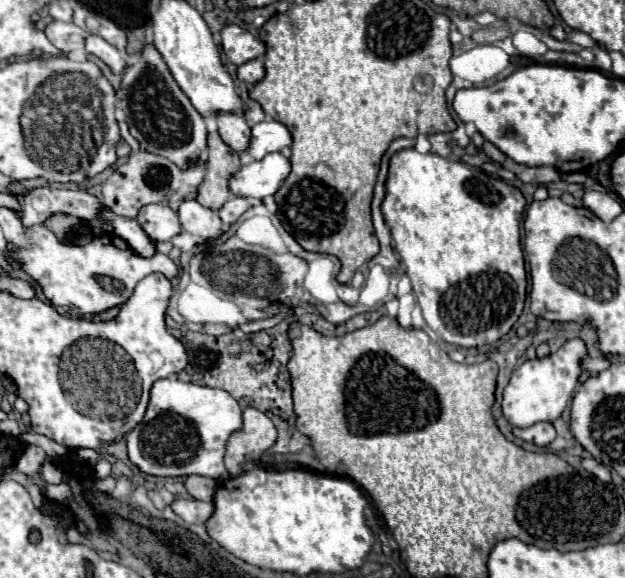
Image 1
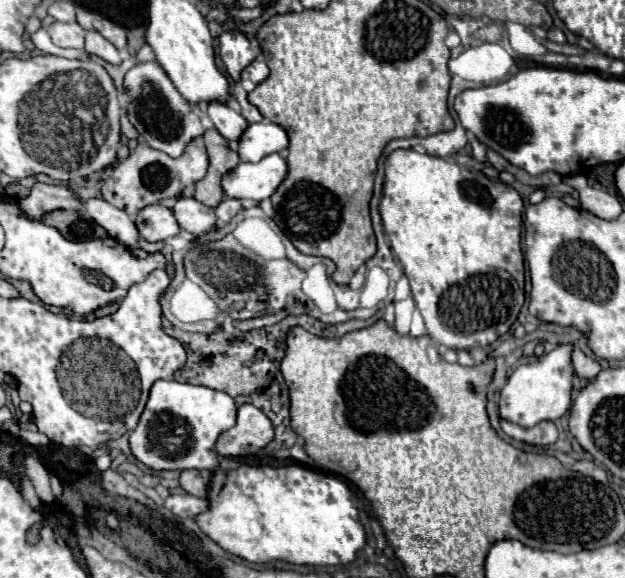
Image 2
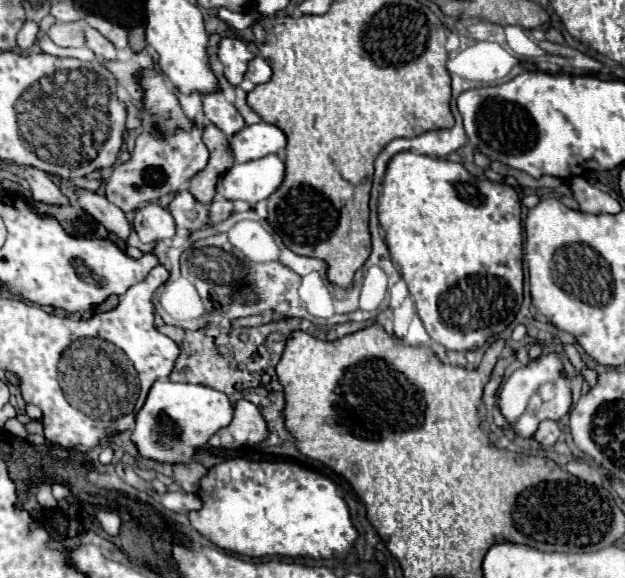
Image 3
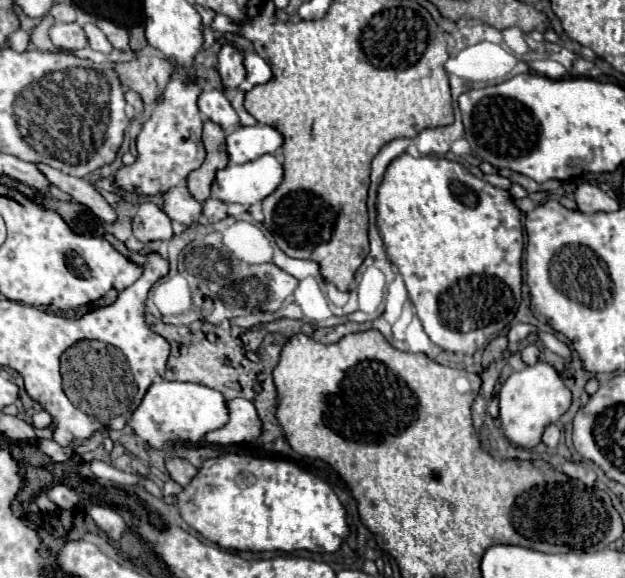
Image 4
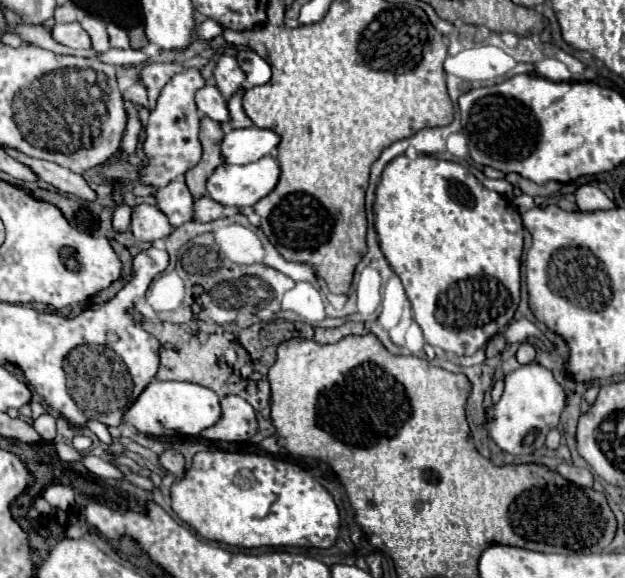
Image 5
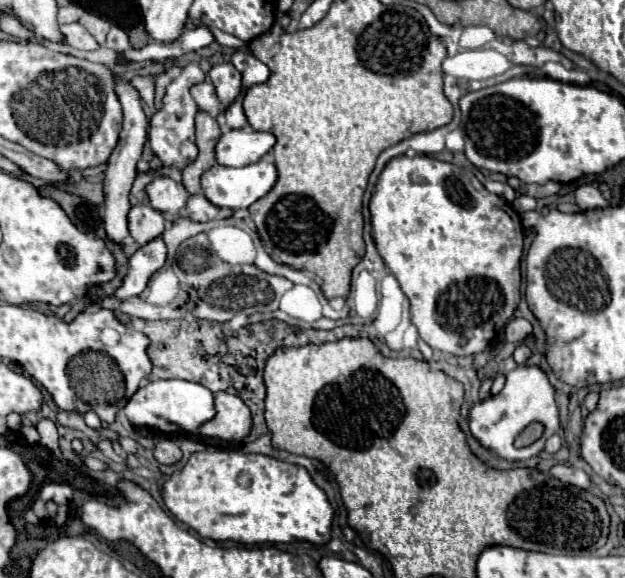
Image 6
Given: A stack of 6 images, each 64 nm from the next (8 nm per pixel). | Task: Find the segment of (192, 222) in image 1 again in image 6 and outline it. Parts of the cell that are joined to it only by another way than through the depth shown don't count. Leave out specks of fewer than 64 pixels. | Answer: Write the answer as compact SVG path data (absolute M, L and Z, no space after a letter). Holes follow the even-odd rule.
M154 178L148 188L148 198L152 208L164 212L164 214L178 214L186 210L186 202L188 202L188 192L184 188L184 184L174 182L172 178Z

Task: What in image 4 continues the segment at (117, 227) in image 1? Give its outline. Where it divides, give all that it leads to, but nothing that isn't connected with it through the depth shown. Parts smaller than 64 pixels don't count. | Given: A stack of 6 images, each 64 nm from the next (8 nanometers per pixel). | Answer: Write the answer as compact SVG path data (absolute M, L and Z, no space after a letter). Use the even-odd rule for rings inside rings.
M38 164L38 168L48 176L50 184L68 192L76 202L84 204L88 210L92 210L104 224L114 224L118 220L116 216L116 210L114 206L110 206L104 196L90 184L86 182L84 178L74 178L74 176L68 176L60 170L54 170L46 164Z

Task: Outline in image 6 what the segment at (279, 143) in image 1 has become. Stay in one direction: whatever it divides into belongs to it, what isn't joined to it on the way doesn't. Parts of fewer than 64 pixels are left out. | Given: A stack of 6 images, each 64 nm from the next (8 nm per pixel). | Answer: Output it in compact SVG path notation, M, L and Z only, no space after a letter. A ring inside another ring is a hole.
M250 128L230 130L222 134L216 144L216 160L222 166L246 166L260 160L266 152L272 150L276 138L270 132L258 132Z

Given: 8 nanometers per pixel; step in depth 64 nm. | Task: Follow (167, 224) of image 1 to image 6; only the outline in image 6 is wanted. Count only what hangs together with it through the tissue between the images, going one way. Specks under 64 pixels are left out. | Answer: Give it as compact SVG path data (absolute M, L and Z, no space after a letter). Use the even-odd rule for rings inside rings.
M138 204L132 206L130 214L128 214L128 228L132 238L138 244L148 244L154 238L160 238L166 230L166 220L164 214L154 210L148 204Z

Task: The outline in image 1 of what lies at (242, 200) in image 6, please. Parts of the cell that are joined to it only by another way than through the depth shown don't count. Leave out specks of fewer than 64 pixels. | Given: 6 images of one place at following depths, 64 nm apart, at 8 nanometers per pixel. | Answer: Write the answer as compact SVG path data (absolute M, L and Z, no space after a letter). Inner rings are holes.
M272 152L262 160L254 160L242 166L240 172L230 178L230 190L236 196L262 200L278 192L288 172L290 160L284 158L280 152Z

